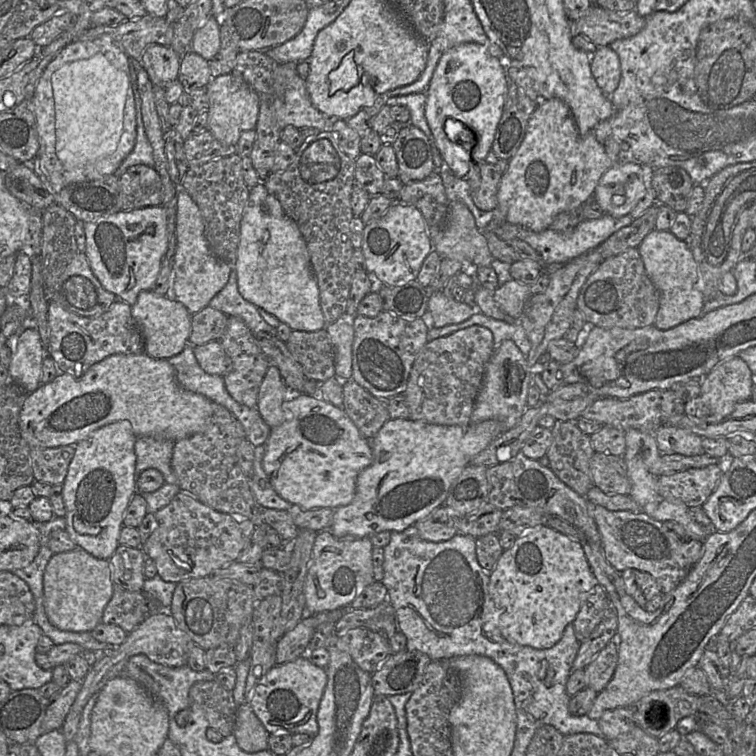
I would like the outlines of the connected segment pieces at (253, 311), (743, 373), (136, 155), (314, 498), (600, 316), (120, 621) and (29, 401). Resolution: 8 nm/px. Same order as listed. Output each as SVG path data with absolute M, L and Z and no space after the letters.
M233 269L227 284L209 302L209 307L225 313L228 317L241 319L254 332L274 333L276 329L265 322L255 305L245 300L238 291L237 273Z
M736 355L717 364L702 378L700 396L710 416L724 418L734 411L737 404L751 398L752 385L751 370Z
M130 60L130 82L135 98L136 109L136 126L137 136L136 143L131 153L123 160L121 165L114 172L114 176L120 177L126 170L134 165L147 165L154 167L153 148L147 138L142 113L141 113L141 98L137 87L137 75L135 65Z
M301 394L292 400L285 401L283 403L283 410L285 412L285 420L281 425L270 430L269 438L264 444L265 456L263 459L263 469L274 490L283 499L287 500L291 504L299 505L304 509L314 509L322 507L337 508L351 503L355 496L356 480L359 473L373 462L373 454L369 440L361 435L358 428L355 426L355 424L352 422L352 420L349 418L342 407L336 407L321 399L319 396Z
M638 248L604 260L582 286L577 308L586 321L602 328L642 328L655 322L659 292L647 276Z
M114 585L113 595L104 608L101 621L115 624L129 634L154 610L154 602L149 601L142 591L131 592Z
M145 351L139 354L113 354L90 366L81 375L73 375L69 372L60 372L53 381L41 384L39 388L27 395L19 416L19 425L23 438L31 447L59 447L75 445L87 438L95 430L116 421L127 420L132 425L133 432L138 436L154 436L169 439L174 442L189 437L201 429L206 420L212 415L212 401L204 395L197 394L182 388L176 379L176 372L168 359L155 359Z

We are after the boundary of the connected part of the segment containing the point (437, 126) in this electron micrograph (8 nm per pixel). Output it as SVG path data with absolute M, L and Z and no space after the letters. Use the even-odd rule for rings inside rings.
M461 43L445 52L439 59L434 70L430 83L425 91L426 106L425 116L428 126L436 141L437 147L443 160L447 163L453 174L458 178L465 178L468 174L471 163L485 163L484 160L494 141L498 123L502 117L506 95L508 93L507 69L499 58L492 55L484 46L477 43ZM450 62L458 62L456 68L450 67ZM452 118L461 122L474 134L474 145L471 143L451 141L444 129L445 121Z

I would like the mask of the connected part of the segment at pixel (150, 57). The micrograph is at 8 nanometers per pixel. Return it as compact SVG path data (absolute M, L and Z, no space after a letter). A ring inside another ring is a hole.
M153 44L137 61L140 61L154 86L166 89L168 83L178 79L182 58L170 46Z

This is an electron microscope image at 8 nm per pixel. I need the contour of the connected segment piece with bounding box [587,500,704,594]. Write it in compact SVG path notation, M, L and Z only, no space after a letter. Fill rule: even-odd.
M588 500L587 507L599 530L606 560L618 571L635 568L650 573L663 594L672 591L685 579L704 552L703 542L682 542L663 522L645 512L611 511Z

